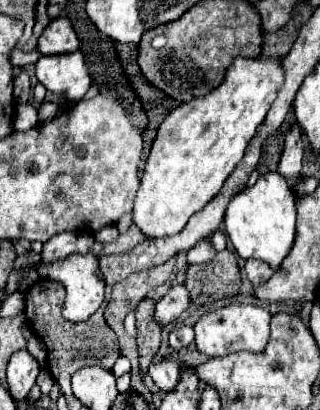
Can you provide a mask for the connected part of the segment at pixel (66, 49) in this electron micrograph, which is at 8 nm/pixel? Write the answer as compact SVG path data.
M56 17L38 37L38 51L42 55L60 55L74 53L78 49L78 37L72 29L72 23L66 17Z

